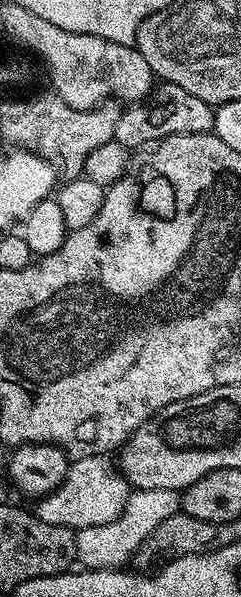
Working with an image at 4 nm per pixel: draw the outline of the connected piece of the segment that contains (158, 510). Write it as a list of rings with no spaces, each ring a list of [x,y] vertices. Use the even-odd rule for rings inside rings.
[[[143,489],[134,490],[118,518],[112,523],[94,525],[93,527],[83,528],[76,532],[75,537],[75,554],[78,564],[88,569],[114,569],[120,568],[121,563],[129,561],[139,549],[141,543],[145,541],[156,530],[156,527],[167,518],[171,518],[173,514],[182,510],[182,494],[175,489]]]

